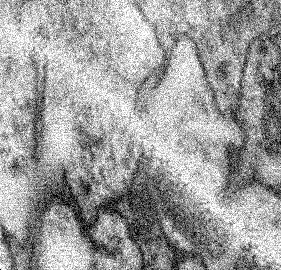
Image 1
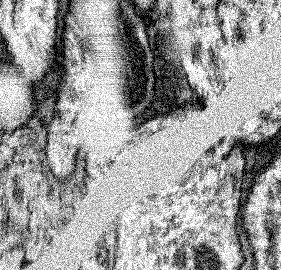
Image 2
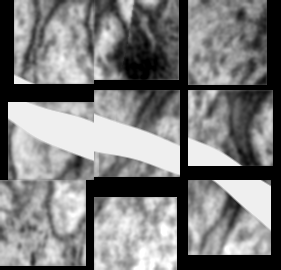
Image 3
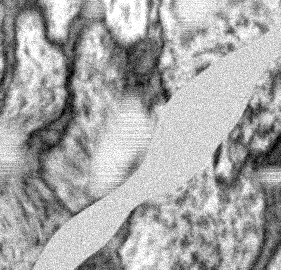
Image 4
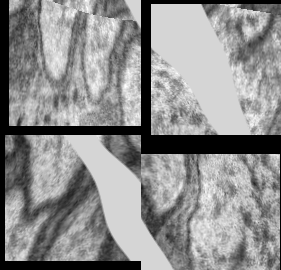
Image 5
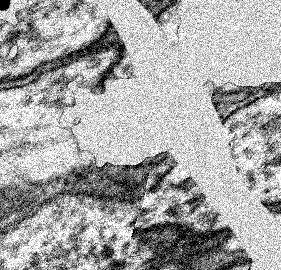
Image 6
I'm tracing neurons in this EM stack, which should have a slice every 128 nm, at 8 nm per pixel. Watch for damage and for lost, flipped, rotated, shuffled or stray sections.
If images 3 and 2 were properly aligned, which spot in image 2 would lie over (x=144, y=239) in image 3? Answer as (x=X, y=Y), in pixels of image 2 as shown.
(x=173, y=231)

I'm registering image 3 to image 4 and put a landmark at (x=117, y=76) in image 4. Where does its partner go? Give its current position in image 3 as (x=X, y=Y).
(x=141, y=62)

